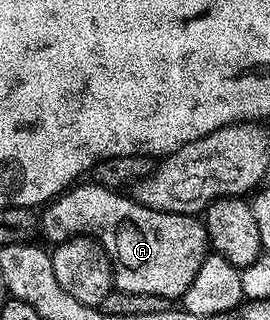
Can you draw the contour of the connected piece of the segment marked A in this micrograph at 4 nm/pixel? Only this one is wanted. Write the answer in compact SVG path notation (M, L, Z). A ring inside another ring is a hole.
M91 180L73 185L59 198L53 198L43 207L42 213L38 218L38 226L42 234L44 230L52 244L62 243L73 236L95 236L112 260L115 289L124 290L127 294L149 294L169 300L183 299L186 288L190 288L190 284L194 284L194 276L198 276L198 268L202 268L202 260L210 253L208 233L197 215L167 214L161 210L151 210L127 193L108 190Z

